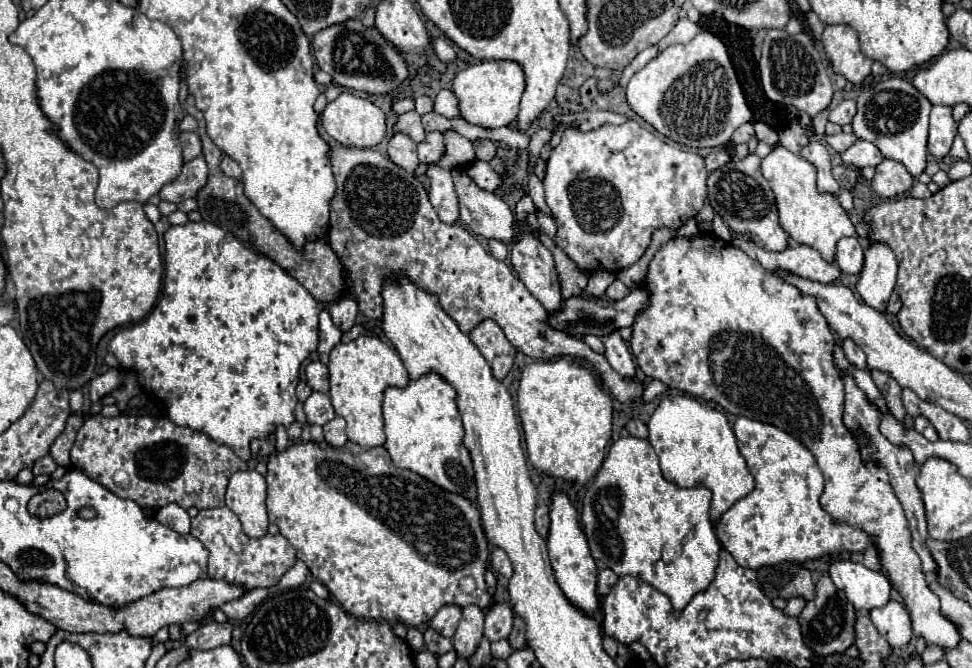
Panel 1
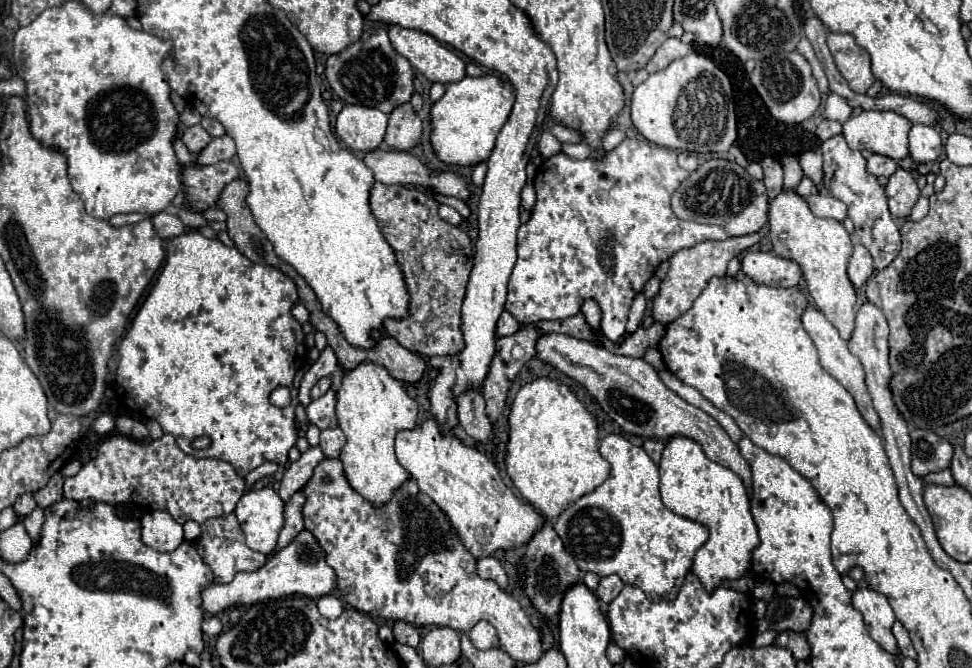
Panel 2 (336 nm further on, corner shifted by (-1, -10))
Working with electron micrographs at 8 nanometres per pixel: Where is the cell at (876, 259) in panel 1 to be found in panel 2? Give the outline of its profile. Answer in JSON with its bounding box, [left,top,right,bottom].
[822,134,900,270]

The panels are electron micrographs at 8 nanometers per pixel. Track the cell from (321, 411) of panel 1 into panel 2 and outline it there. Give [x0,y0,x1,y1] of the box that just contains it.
[306,390,338,430]

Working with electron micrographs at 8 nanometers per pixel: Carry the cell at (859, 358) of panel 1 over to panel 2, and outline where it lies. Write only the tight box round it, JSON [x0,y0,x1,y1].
[768,190,856,340]

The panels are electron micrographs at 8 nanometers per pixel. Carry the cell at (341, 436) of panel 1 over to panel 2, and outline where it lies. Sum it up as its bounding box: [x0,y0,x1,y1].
[320,428,346,458]

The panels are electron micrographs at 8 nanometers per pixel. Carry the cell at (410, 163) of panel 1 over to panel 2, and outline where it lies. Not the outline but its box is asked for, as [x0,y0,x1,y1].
[386,106,422,150]

